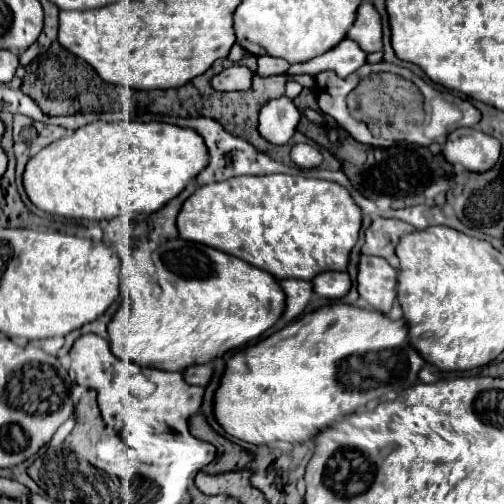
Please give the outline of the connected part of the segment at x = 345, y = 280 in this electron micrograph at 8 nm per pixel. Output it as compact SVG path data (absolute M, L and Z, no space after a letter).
M322 272L314 276L310 282L314 292L328 300L338 300L346 296L350 290L350 276L346 272Z

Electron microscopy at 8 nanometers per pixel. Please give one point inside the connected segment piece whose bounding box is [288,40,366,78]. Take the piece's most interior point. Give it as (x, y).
(344, 58)

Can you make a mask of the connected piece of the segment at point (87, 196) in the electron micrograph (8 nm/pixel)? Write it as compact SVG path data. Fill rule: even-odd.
M92 122L32 156L24 168L22 182L30 202L42 212L84 220L108 220L116 216L132 220L134 216L148 216L160 210L168 200L178 196L206 162L208 152L204 152L204 142L190 128L164 122Z

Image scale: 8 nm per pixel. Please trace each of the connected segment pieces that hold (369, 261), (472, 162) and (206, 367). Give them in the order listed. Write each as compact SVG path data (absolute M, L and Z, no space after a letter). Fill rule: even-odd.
M360 256L356 290L374 310L388 312L396 298L396 270L378 256Z
M456 128L448 136L448 140L442 148L442 154L450 164L464 166L466 170L472 170L472 172L486 172L488 168L492 168L492 164L496 164L496 160L500 156L500 142L476 128Z
M196 364L196 366L188 366L184 370L184 380L188 384L196 384L196 386L208 386L212 378L212 366L210 364Z

